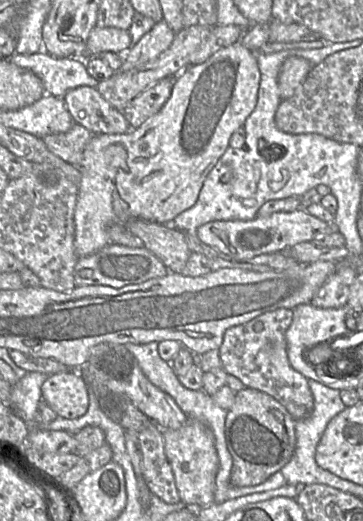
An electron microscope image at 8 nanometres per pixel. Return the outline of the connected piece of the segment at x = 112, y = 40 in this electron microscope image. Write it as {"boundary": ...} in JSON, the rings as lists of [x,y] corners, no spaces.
{"boundary":[[[95,26],[85,44],[85,52],[88,57],[100,56],[105,52],[124,54],[132,45],[129,30]]]}

